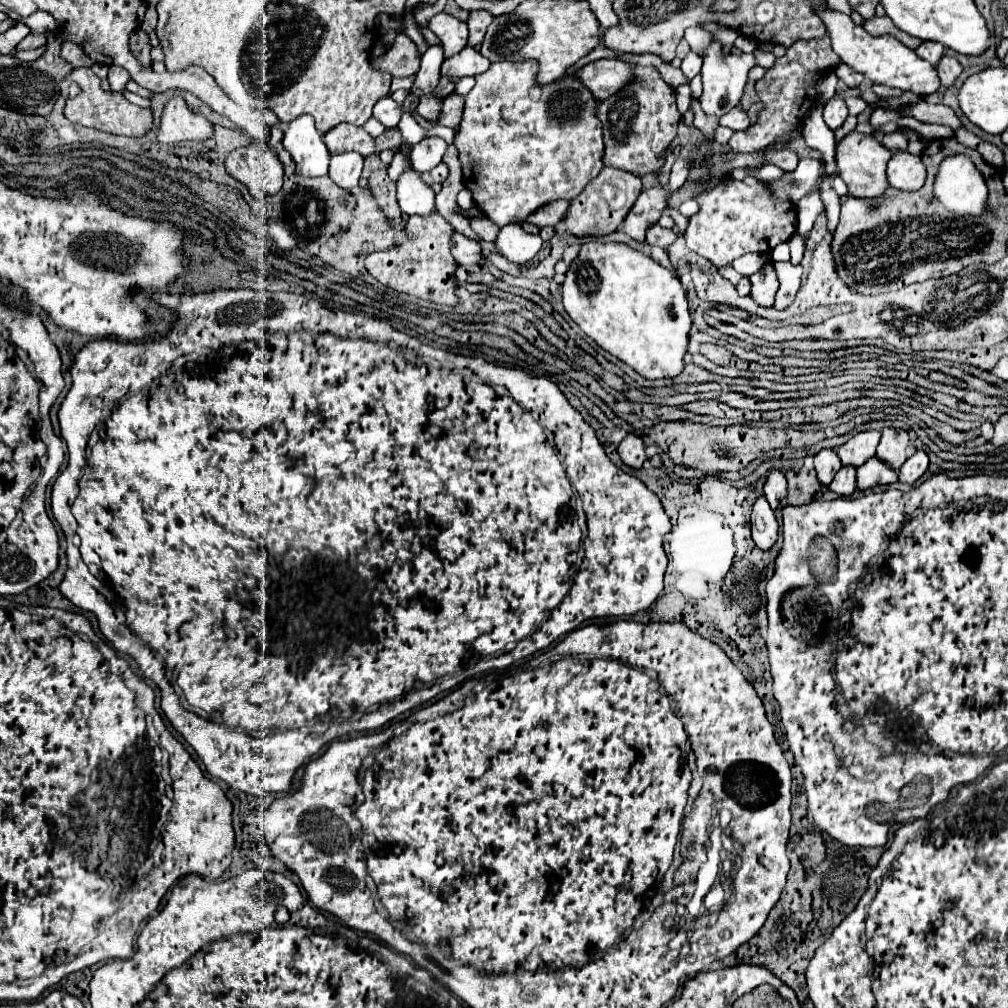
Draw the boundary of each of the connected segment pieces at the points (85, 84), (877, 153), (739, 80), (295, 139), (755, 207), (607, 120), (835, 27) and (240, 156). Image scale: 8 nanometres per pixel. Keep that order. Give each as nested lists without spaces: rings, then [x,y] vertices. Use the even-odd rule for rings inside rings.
[[[76,68],[72,72],[72,80],[80,86],[80,94],[76,98],[70,98],[66,102],[66,118],[72,124],[80,124],[80,126],[90,126],[108,134],[120,134],[120,136],[146,136],[152,128],[154,128],[154,116],[150,110],[140,108],[130,104],[122,94],[118,92],[106,92],[100,84],[100,78],[90,70],[90,68]]]
[[[852,132],[842,142],[838,142],[836,144],[836,164],[838,164],[840,178],[848,186],[848,194],[852,198],[880,198],[880,196],[884,196],[884,192],[888,188],[886,164],[892,156],[894,156],[894,152],[888,150],[874,136]]]
[[[712,34],[710,46],[702,52],[702,60],[704,60],[704,64],[702,64],[704,92],[700,96],[702,110],[708,116],[722,116],[722,114],[726,114],[730,108],[734,108],[740,102],[740,98],[744,94],[746,80],[748,80],[748,72],[756,66],[756,58],[752,54],[740,54],[740,56],[724,54],[720,40],[716,40],[714,34]]]
[[[310,116],[292,120],[284,132],[282,144],[296,162],[296,174],[302,174],[304,178],[328,174],[330,152]]]
[[[740,180],[716,182],[708,192],[696,194],[696,200],[700,212],[690,218],[686,244],[702,258],[708,258],[716,268],[730,266],[738,256],[748,252],[768,254],[778,244],[788,242],[796,232],[796,206],[788,200],[778,202],[764,182],[758,182],[756,186],[748,186]]]
[[[634,66],[634,82],[630,86],[624,86],[618,94],[612,98],[606,98],[600,102],[596,110],[600,122],[604,124],[604,166],[620,168],[626,172],[632,172],[636,176],[658,172],[664,166],[666,150],[676,138],[676,128],[682,120],[682,114],[676,108],[676,92],[670,88],[662,78],[656,66]]]
[[[822,10],[818,14],[828,30],[830,40],[834,42],[832,50],[840,56],[840,60],[844,64],[848,64],[850,68],[854,68],[856,72],[864,74],[868,82],[872,84],[884,84],[890,88],[900,88],[900,90],[910,90],[916,94],[932,94],[940,88],[940,80],[938,80],[938,72],[936,68],[918,58],[914,50],[906,48],[902,42],[894,40],[894,36],[870,36],[862,26],[854,24],[850,16],[840,14],[840,12],[832,12],[832,10]]]
[[[250,144],[230,152],[226,158],[226,172],[242,182],[254,200],[274,196],[282,188],[282,164],[276,152]]]

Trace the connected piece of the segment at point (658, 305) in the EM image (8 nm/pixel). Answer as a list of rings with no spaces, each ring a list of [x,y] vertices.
[[[586,242],[562,284],[568,316],[606,352],[648,380],[676,378],[684,370],[692,318],[678,278],[646,254],[618,242]]]

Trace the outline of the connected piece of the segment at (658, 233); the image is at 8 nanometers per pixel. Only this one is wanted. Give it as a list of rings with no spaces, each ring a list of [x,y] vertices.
[[[658,224],[656,226],[652,226],[650,230],[648,230],[648,244],[650,246],[658,246],[658,248],[664,248],[666,250],[666,246],[670,246],[670,242],[674,242],[674,238],[676,238],[676,232],[672,232],[672,230],[664,230],[664,228],[660,228]]]

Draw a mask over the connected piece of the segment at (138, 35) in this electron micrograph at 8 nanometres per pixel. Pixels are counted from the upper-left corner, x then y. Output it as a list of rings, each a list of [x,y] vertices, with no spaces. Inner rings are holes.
[[[137,28],[130,34],[129,45],[132,53],[137,58],[140,65],[147,67],[152,64],[150,39],[147,33],[141,28]]]

